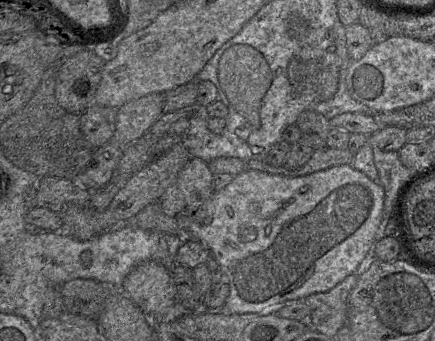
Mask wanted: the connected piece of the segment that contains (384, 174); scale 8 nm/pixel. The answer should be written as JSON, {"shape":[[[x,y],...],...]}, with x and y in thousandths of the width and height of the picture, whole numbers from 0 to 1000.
{"shape":[[[855,431],[857,460],[864,496],[869,501],[869,537],[880,548],[885,563],[883,598],[880,598],[880,642],[874,657],[874,669],[864,686],[864,707],[885,695],[883,672],[887,666],[890,648],[901,639],[910,645],[913,592],[917,572],[929,548],[929,543],[947,522],[947,501],[933,493],[920,472],[915,446],[910,443],[878,443],[867,431]]]}

